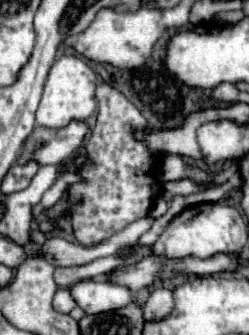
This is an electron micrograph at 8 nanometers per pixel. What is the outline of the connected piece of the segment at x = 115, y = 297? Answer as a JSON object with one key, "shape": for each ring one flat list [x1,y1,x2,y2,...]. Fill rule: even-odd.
{"shape":[[84,280,78,282,72,290,72,298,86,314,100,314,128,306,136,300,136,292,128,290,128,286,112,284,112,282,94,282]]}

